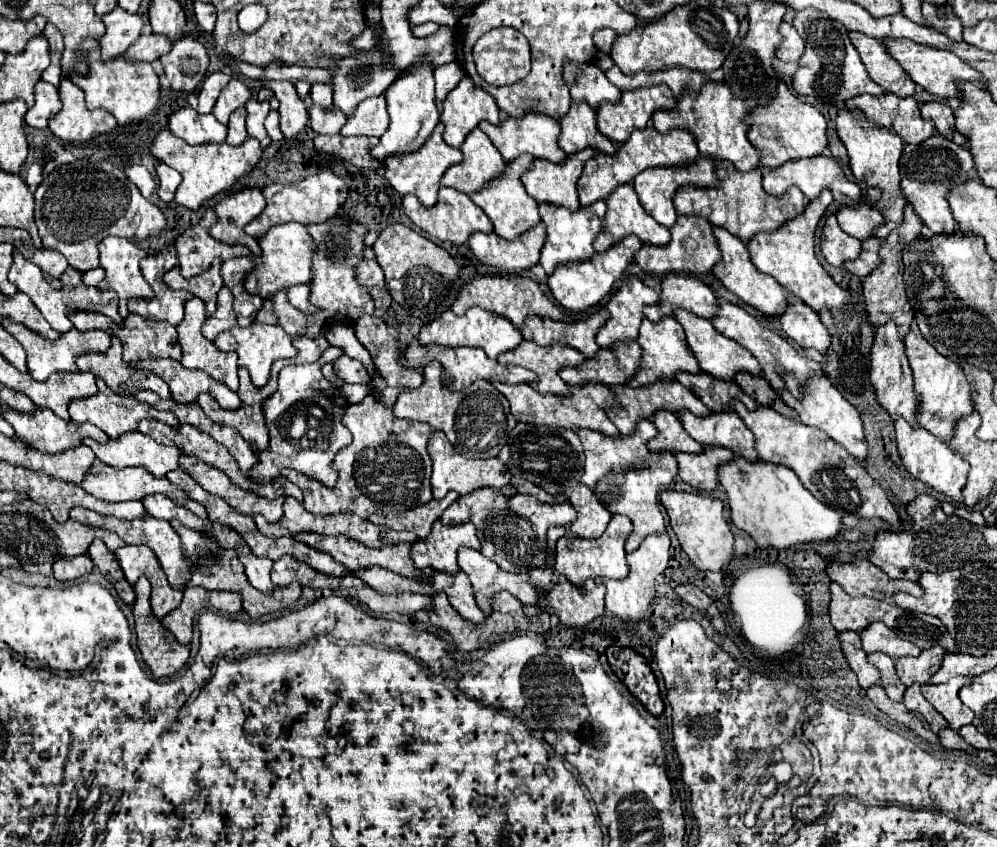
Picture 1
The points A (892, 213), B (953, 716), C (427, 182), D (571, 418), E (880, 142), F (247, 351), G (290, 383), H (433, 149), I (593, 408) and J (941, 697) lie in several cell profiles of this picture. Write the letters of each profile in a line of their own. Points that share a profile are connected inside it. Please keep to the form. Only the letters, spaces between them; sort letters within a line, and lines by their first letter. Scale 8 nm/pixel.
A E
B J
C H
D I
F
G

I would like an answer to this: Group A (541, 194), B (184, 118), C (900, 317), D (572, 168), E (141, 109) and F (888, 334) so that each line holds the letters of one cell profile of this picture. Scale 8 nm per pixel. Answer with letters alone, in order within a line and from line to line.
A D
B
C
E
F

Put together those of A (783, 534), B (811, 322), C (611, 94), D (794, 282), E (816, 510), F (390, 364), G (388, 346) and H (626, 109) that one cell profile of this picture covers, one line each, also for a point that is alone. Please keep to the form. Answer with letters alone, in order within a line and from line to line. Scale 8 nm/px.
A E
B
C
D
F G
H

